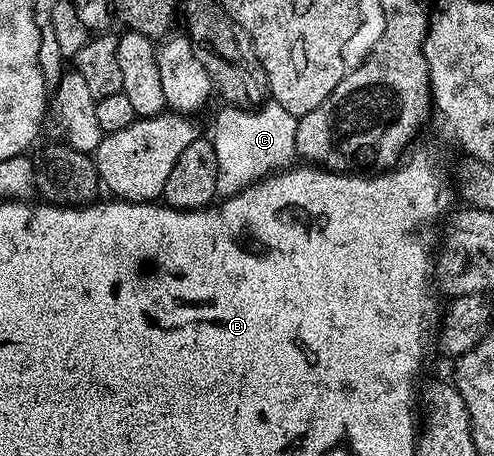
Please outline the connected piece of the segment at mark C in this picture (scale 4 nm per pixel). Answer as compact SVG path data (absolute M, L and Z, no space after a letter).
M269 100L254 110L233 105L222 107L214 119L210 140L216 151L216 187L218 195L225 197L234 195L236 192L242 191L252 183L257 182L257 180L265 178L270 172L287 166L289 164L287 162L292 157L295 158L295 137L299 118L288 113L283 106L280 106L274 100Z

